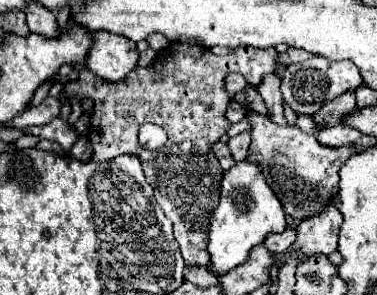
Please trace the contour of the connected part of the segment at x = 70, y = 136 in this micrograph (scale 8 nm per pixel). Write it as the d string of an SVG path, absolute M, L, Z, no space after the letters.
M56 117L54 121L44 125L44 127L28 127L24 129L26 135L36 135L40 139L48 139L59 143L66 151L70 151L70 147L74 145L74 141L79 138L74 127L68 127L68 123L60 117Z

